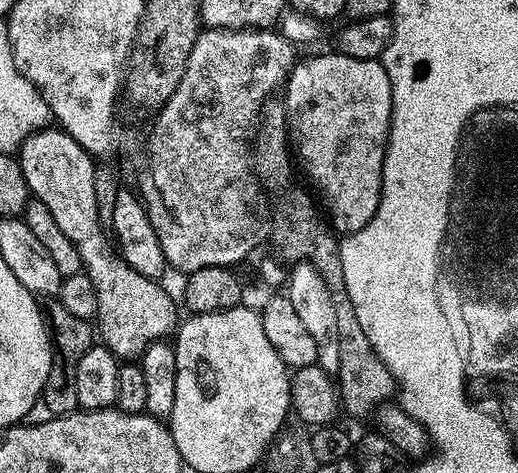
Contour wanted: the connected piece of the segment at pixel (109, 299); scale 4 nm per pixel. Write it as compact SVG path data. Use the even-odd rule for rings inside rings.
M49 125L26 137L18 158L22 173L26 173L26 185L34 198L50 209L62 233L74 241L74 249L78 249L84 262L82 269L90 281L94 281L94 289L98 289L98 313L94 323L99 338L100 335L104 338L101 339L103 346L110 348L121 361L135 360L151 343L163 340L167 336L164 334L177 326L176 307L157 280L142 277L142 273L130 269L126 261L113 252L109 236L102 225L98 225L98 200L94 198L98 167L92 164L95 163L93 156L59 126Z

